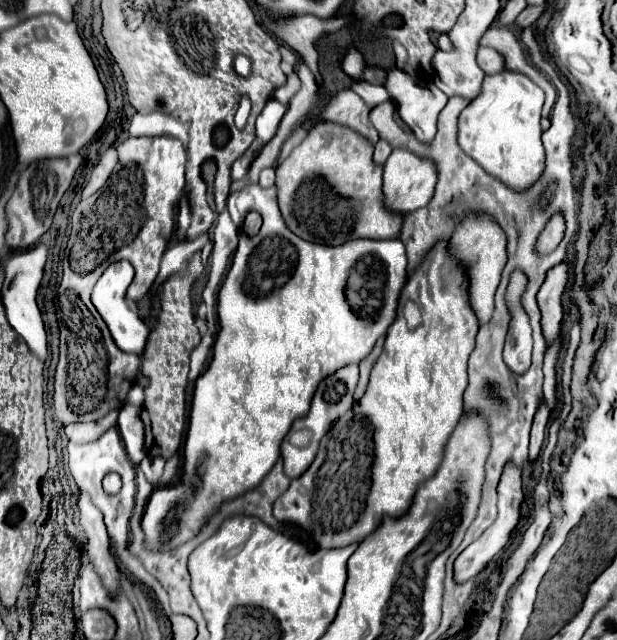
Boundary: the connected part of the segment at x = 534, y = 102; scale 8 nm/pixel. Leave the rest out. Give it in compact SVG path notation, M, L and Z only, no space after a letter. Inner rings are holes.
M501 70L485 76L481 94L469 102L459 116L459 144L487 174L523 192L541 178L545 170L545 148L541 142L541 108L545 92L525 74Z

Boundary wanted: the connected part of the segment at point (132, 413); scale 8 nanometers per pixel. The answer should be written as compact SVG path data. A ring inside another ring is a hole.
M125 404L121 408L121 414L119 414L119 432L121 432L121 438L127 446L127 454L131 458L131 462L137 466L143 458L145 458L145 452L143 452L143 446L145 446L145 426L143 426L143 420L139 416L141 408L137 406L129 406Z

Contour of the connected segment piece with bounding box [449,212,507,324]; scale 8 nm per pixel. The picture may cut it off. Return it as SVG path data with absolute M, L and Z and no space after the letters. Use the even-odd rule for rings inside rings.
M469 212L457 226L449 242L449 250L453 256L457 256L463 266L469 270L471 286L469 286L469 296L471 296L471 306L479 318L481 324L489 322L493 316L493 298L495 290L501 280L501 272L507 262L507 238L501 226L493 222L493 216L487 216L483 212Z

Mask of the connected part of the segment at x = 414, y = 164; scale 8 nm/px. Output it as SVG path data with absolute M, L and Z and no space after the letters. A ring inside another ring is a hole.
M397 148L387 158L383 170L385 170L383 172L383 194L385 194L385 204L391 210L407 214L409 210L417 210L417 208L427 206L429 200L433 198L435 184L437 184L437 166L433 160L421 158L421 156L413 154L411 150Z

